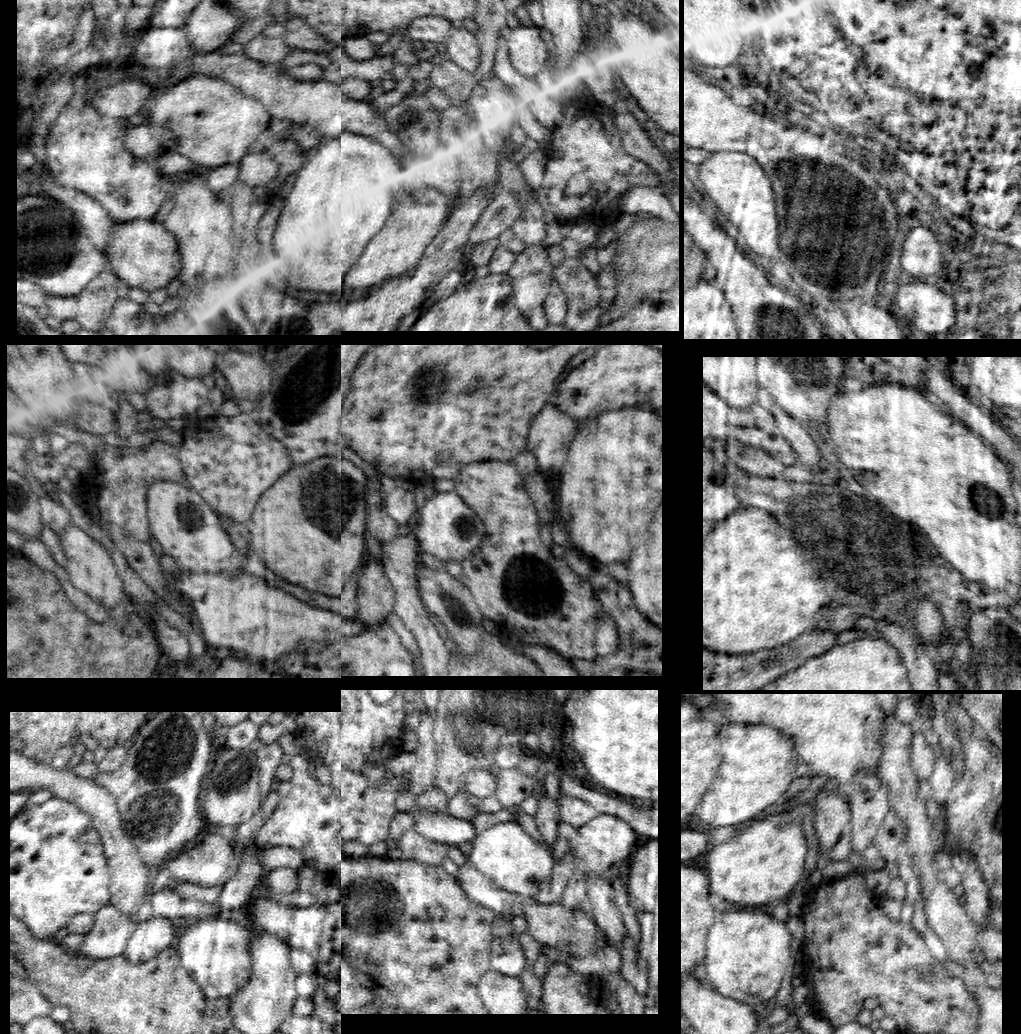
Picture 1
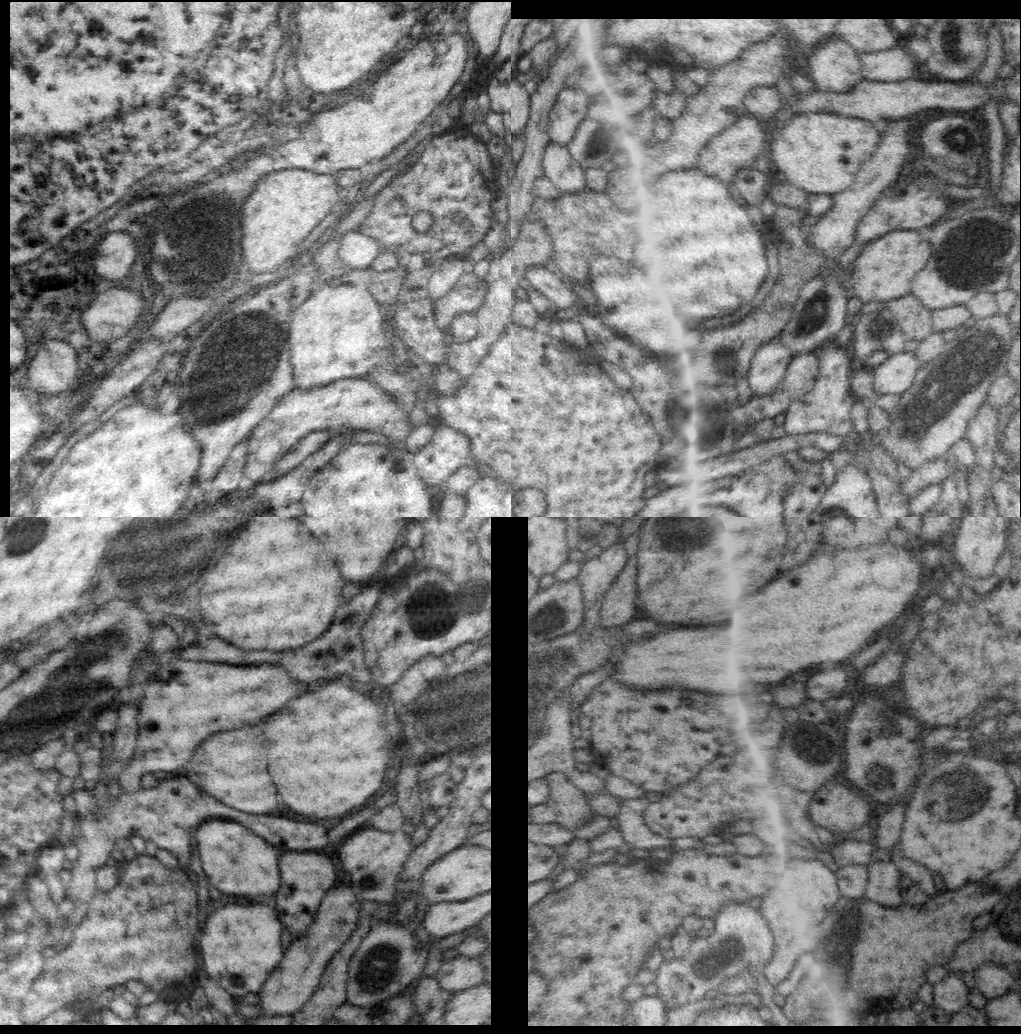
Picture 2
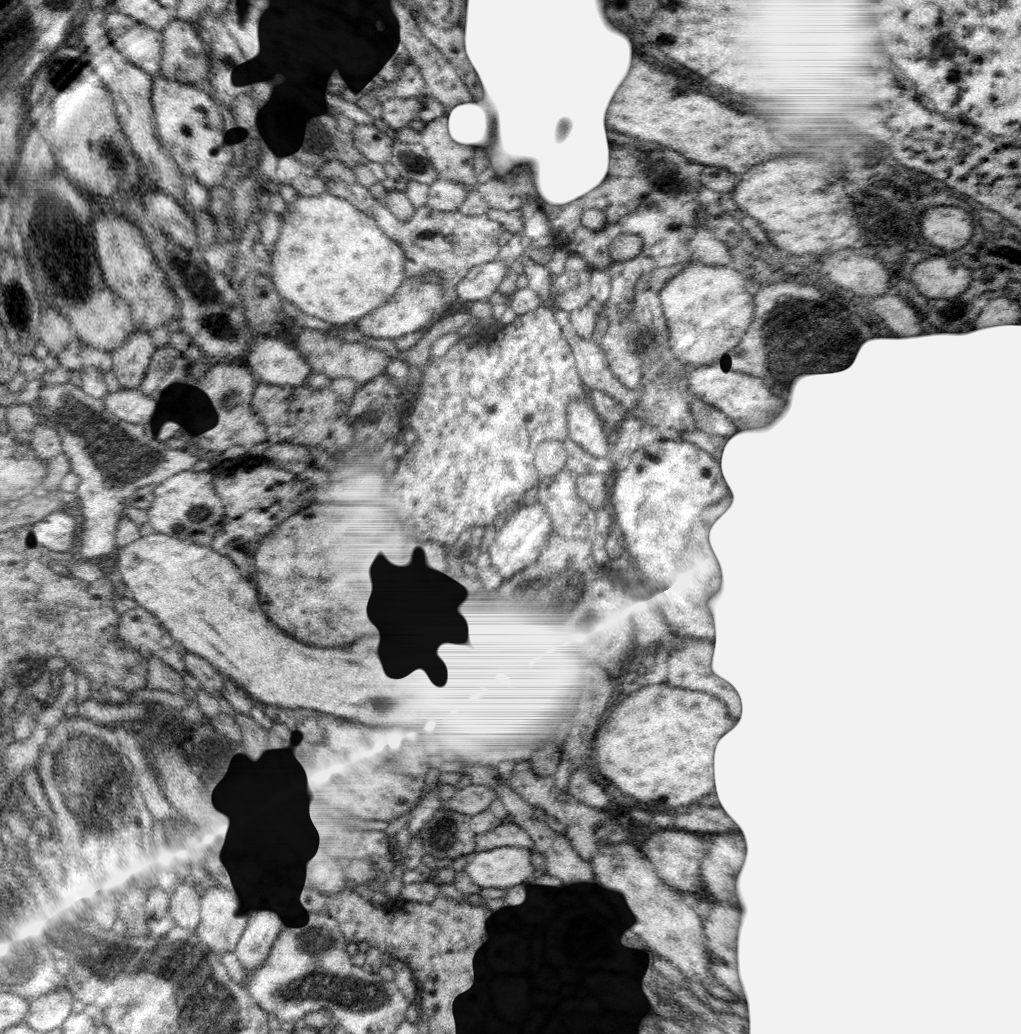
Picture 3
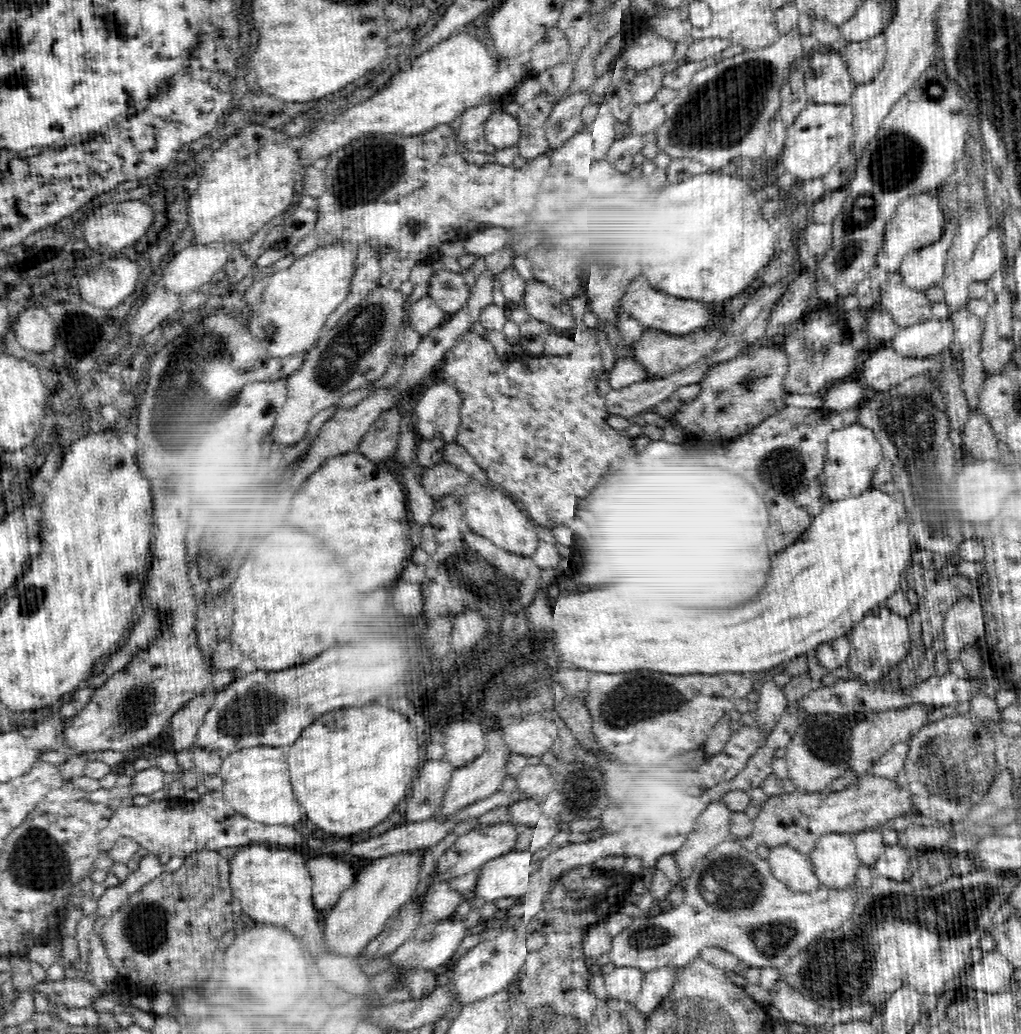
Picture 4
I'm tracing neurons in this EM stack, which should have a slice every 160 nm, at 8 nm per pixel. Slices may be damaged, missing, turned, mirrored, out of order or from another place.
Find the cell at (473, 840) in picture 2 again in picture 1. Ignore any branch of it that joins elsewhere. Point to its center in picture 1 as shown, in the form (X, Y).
(440, 828)

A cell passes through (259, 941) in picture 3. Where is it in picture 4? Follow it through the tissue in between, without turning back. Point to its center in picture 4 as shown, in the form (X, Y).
(794, 868)

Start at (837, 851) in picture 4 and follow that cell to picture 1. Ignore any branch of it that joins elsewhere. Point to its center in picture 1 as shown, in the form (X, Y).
(214, 951)

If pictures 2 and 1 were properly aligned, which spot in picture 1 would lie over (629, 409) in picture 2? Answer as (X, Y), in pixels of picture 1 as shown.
(359, 360)

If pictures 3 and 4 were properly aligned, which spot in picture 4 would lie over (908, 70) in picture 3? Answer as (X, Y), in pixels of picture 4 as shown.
(165, 64)

